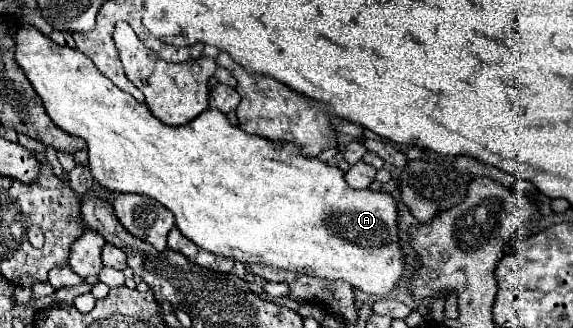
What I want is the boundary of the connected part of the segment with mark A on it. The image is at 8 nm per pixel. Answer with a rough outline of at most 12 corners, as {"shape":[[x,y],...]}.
{"shape":[[32,25],[16,61],[94,179],[204,251],[406,273],[398,205],[220,109],[180,127]]}

